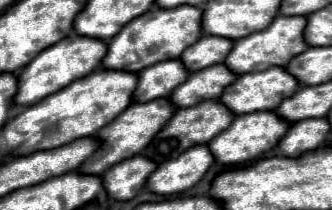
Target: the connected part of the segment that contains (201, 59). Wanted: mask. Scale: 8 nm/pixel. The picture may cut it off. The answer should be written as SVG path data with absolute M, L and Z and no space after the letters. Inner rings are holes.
M201 36L183 52L181 62L189 72L203 70L207 66L223 62L227 58L227 52L231 52L231 44L233 42L223 40L223 36Z

